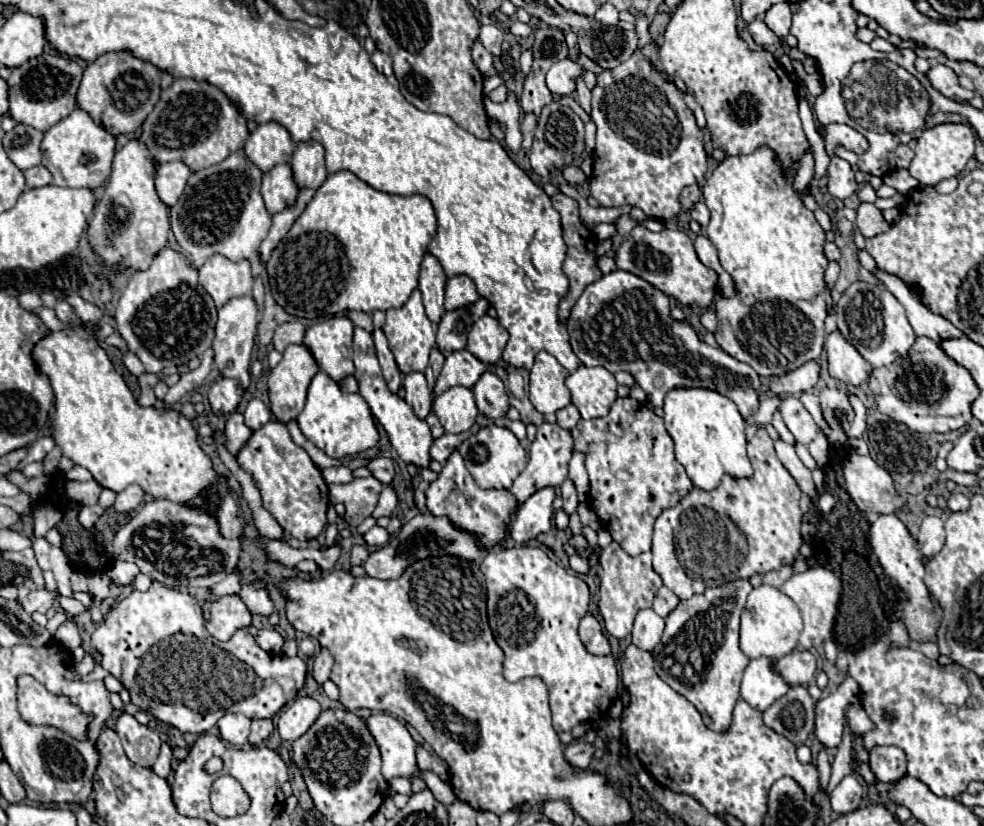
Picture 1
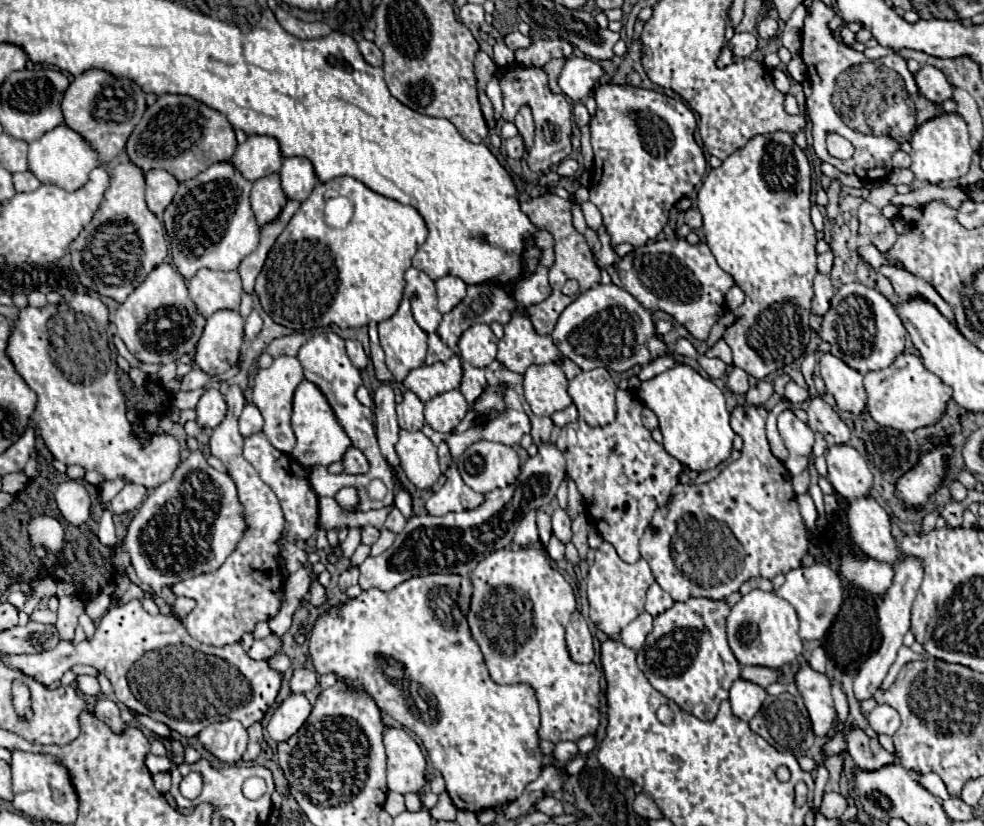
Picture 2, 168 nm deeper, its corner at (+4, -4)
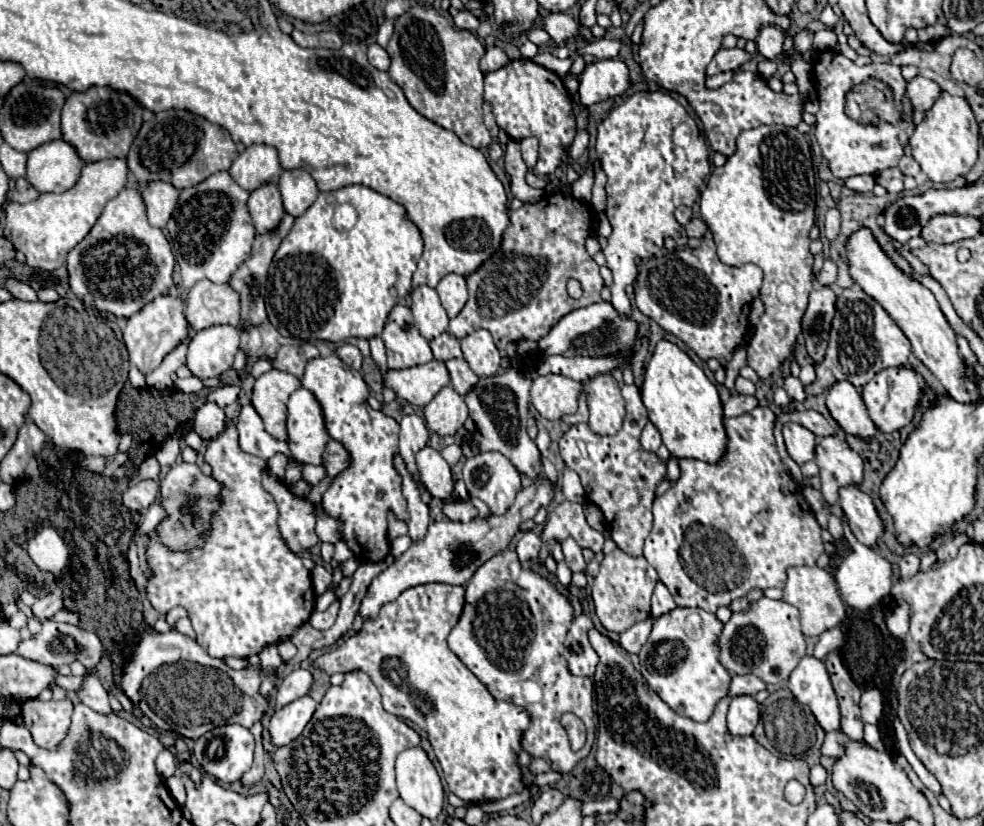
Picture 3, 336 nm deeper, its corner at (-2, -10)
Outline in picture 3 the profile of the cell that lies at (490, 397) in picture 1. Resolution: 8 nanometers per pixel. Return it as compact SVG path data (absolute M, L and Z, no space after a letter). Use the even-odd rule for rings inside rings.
M450 359L446 361L446 367L448 367L448 373L452 377L452 387L464 397L468 391L472 391L472 385L476 385L478 377L476 373L472 373L470 365L464 361L464 359Z

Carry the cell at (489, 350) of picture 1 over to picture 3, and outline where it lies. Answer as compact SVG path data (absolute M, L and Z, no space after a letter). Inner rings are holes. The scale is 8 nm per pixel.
M478 329L462 339L462 353L470 369L482 375L496 375L500 369L500 353L486 329Z

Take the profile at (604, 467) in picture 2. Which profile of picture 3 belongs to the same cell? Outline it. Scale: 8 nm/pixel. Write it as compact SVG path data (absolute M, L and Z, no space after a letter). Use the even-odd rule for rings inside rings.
M622 385L622 397L626 401L626 417L624 427L616 435L596 435L586 423L572 425L560 439L560 455L566 467L578 473L586 499L604 513L608 531L618 549L632 557L640 557L644 539L652 529L656 487L666 479L666 463L640 445L640 433L648 423L648 411L640 399L640 389L636 385Z

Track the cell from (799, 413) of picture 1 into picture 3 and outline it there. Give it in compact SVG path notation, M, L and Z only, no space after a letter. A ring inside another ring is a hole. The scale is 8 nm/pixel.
M784 423L782 433L784 433L786 449L798 465L804 465L814 459L816 455L816 435L814 433L808 433L808 429L796 423Z

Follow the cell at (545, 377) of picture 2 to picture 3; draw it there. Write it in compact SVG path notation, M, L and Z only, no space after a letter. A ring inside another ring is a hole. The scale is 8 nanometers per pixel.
M538 375L532 381L530 401L538 413L550 421L576 413L582 385L560 375Z

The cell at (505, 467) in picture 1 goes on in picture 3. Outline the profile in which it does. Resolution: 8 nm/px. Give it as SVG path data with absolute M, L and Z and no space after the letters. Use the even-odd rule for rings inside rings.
M480 453L466 459L464 483L470 495L482 499L492 513L504 513L520 491L520 473L502 453Z

